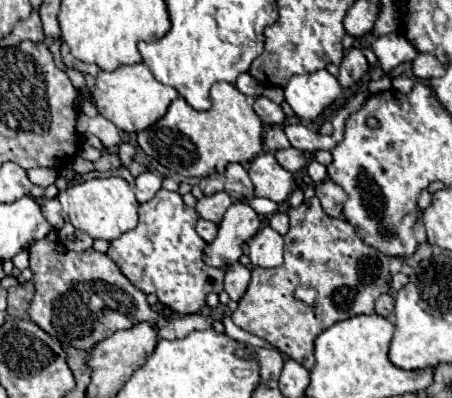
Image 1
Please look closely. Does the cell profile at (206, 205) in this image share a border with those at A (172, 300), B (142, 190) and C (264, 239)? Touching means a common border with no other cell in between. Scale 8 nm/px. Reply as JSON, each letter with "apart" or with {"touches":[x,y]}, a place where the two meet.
{"A":{"touches":[197,212]},"B":"apart","C":"apart"}

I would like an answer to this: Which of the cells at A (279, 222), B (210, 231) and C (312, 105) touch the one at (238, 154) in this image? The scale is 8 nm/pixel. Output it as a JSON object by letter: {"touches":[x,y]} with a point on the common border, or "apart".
{"A":"apart","B":"apart","C":"apart"}

